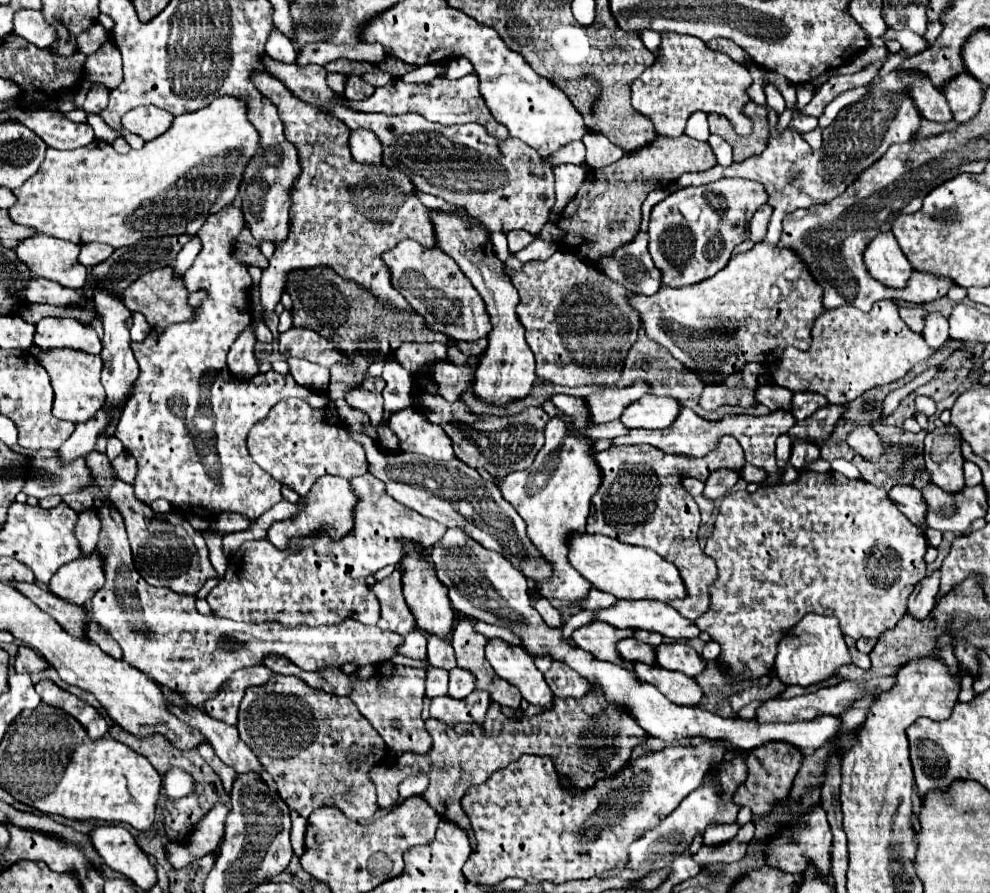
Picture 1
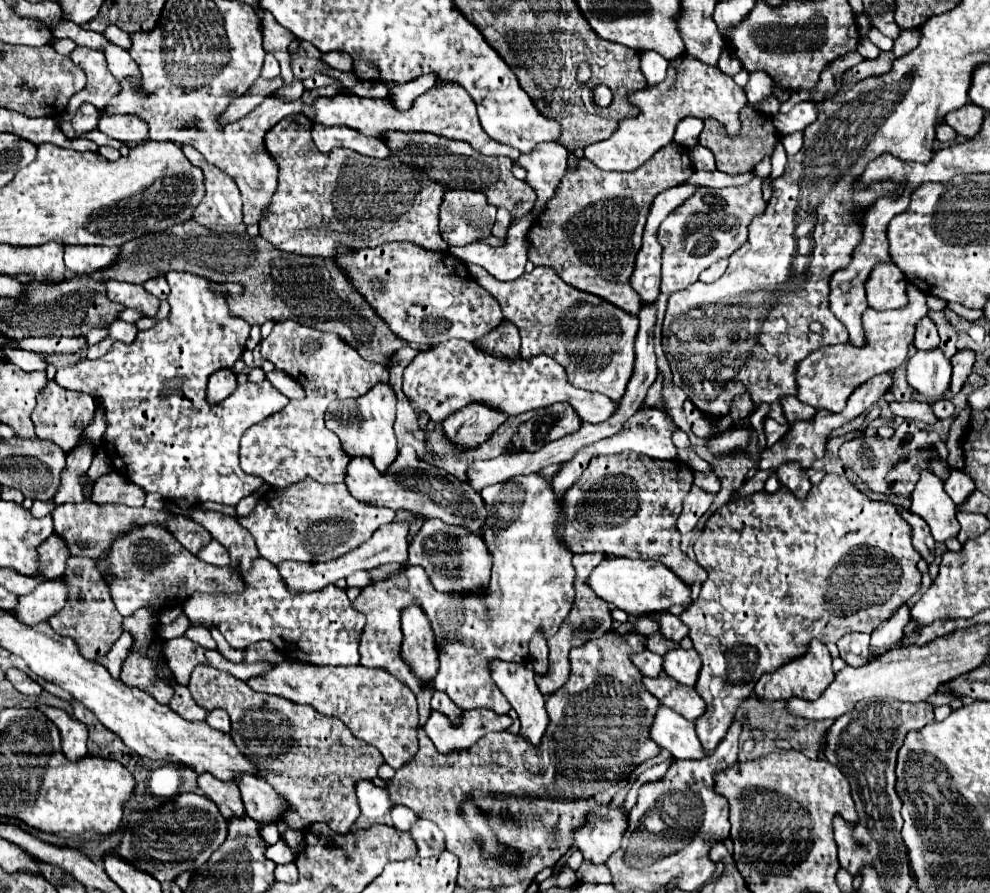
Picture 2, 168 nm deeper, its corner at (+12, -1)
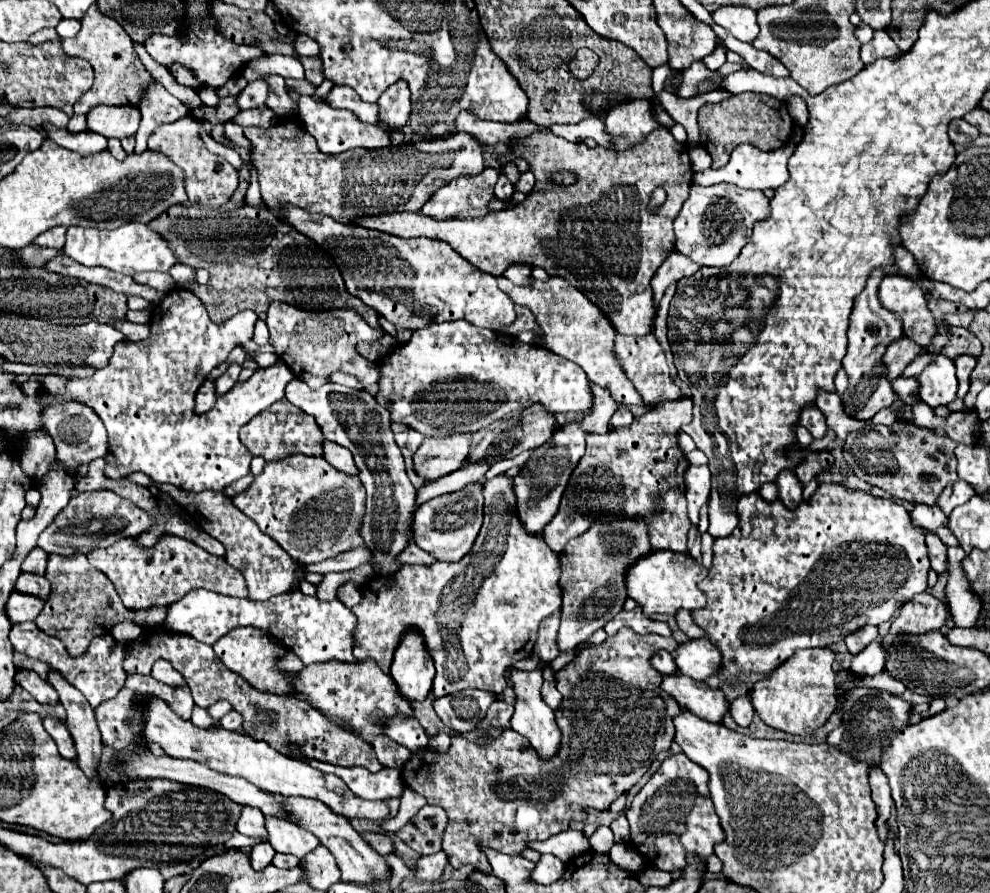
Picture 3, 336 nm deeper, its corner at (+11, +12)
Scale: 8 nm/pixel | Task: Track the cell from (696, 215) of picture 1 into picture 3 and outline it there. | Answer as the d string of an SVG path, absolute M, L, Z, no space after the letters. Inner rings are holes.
M733 184L691 186L689 198L673 222L675 250L699 266L729 266L747 244L755 220L769 214L769 198L759 190L745 190Z

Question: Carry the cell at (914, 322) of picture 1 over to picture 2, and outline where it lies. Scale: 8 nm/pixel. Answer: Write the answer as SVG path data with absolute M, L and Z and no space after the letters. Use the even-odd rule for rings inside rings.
M924 317L920 319L920 323L916 325L916 337L914 337L914 345L916 349L922 349L922 351L930 351L930 347L940 347L940 337L938 337L938 331L936 331L936 325Z

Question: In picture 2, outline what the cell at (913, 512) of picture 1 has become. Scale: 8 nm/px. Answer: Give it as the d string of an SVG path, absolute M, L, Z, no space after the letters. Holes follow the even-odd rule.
M900 509L900 515L912 525L912 537L914 537L914 547L916 551L920 551L922 559L930 565L934 559L936 559L936 551L934 551L934 541L932 541L932 535L930 535L930 527L926 527L926 523L916 515L912 515L910 511L904 511Z

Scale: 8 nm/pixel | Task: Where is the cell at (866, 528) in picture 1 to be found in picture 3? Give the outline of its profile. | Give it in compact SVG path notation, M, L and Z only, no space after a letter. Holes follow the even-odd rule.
M829 482L819 484L813 496L803 500L795 510L789 510L779 498L767 502L757 492L741 496L737 500L737 518L737 528L713 542L713 566L707 578L699 582L707 604L691 612L705 638L719 648L721 664L717 674L725 680L751 672L769 674L801 648L829 646L861 626L879 626L899 606L909 602L913 594L927 588L929 558L925 532L893 500ZM853 542L887 544L887 552L867 554L863 546L861 550L853 548Z

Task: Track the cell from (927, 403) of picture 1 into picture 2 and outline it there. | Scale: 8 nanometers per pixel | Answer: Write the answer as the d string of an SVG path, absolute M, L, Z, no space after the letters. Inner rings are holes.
M940 399L940 401L932 403L932 409L934 409L934 413L936 413L940 419L954 417L954 405L952 405L952 401L948 401L948 399Z

